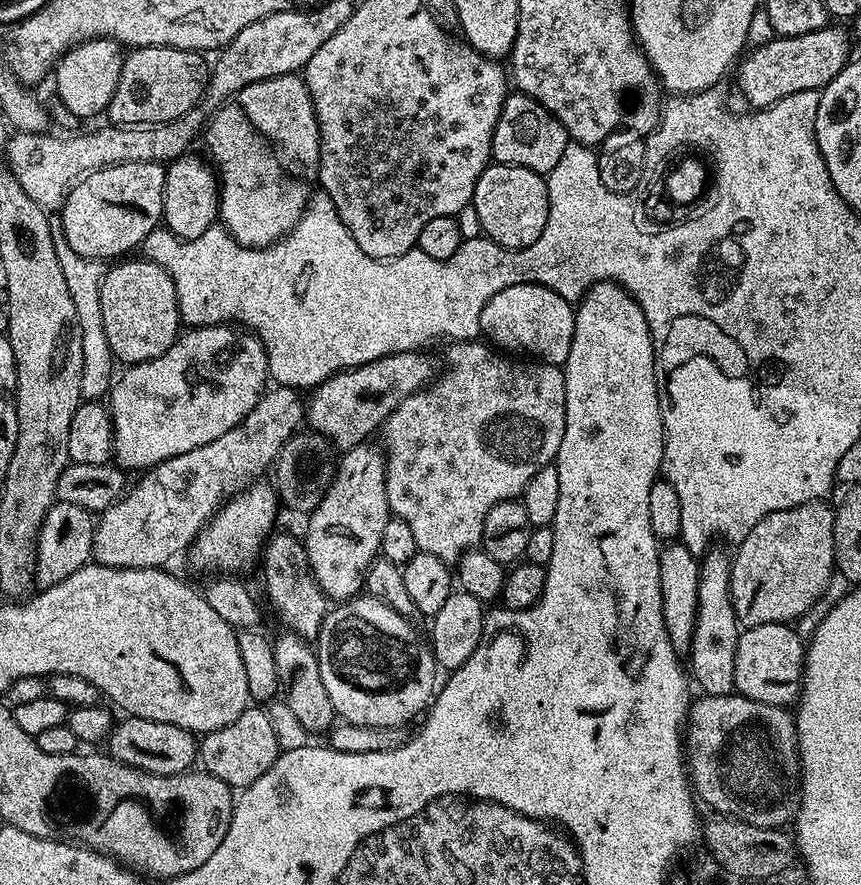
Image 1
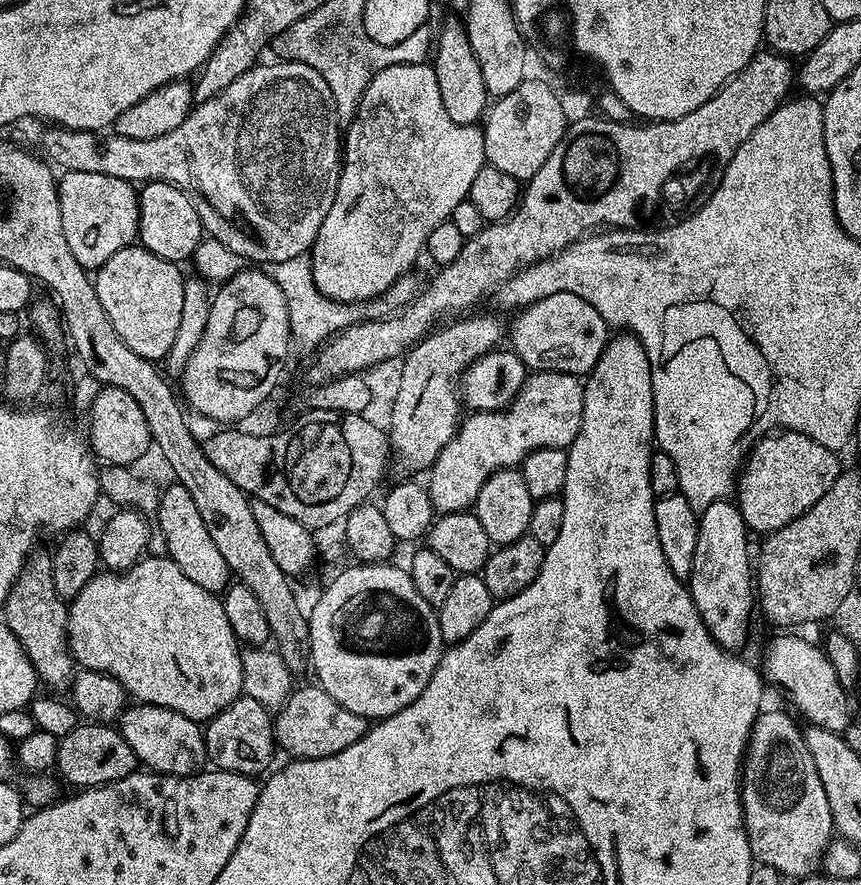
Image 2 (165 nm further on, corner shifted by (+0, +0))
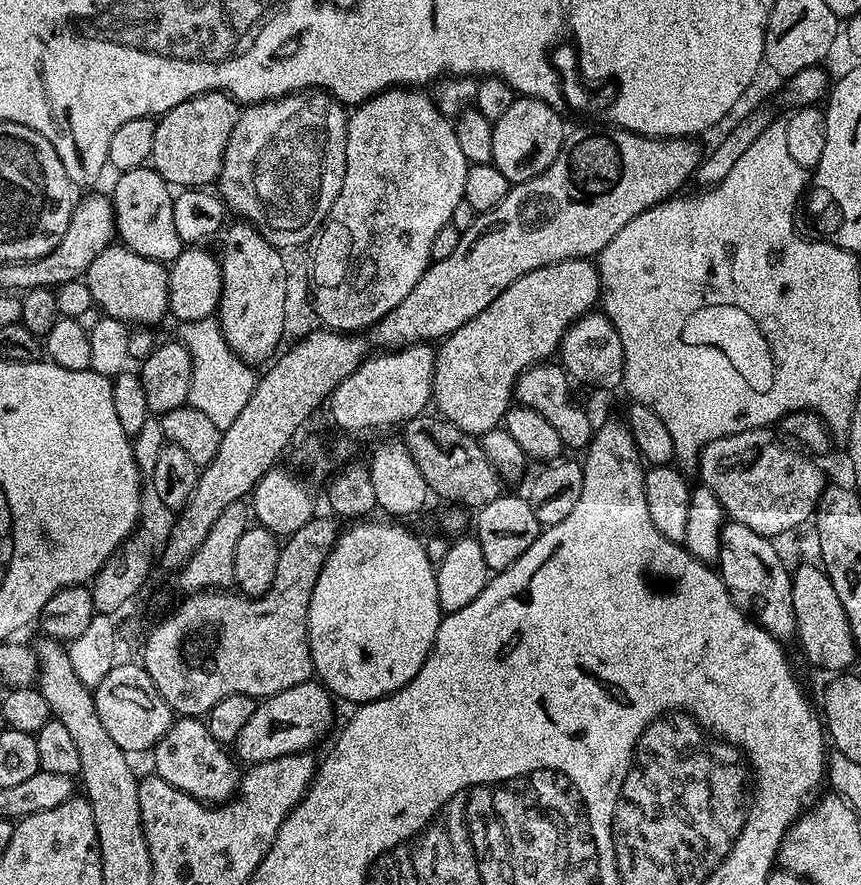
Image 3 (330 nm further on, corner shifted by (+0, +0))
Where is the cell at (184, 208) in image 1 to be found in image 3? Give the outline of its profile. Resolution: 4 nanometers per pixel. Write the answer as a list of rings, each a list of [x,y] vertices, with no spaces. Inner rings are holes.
[[[151,166],[122,172],[115,178],[116,185],[110,191],[110,199],[116,215],[116,236],[119,243],[151,260],[176,260],[182,251],[182,238],[178,230],[174,230],[176,202],[173,189]]]

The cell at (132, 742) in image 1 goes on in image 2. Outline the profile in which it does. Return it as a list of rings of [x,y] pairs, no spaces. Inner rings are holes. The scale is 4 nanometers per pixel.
[[[80,722],[77,723],[76,729],[70,734],[59,737],[58,754],[56,755],[55,771],[60,772],[59,779],[65,780],[68,784],[77,784],[77,789],[96,788],[99,784],[109,784],[115,780],[121,780],[137,771],[138,761],[133,754],[130,746],[127,745],[126,739],[121,734],[119,727],[113,726],[108,722]]]

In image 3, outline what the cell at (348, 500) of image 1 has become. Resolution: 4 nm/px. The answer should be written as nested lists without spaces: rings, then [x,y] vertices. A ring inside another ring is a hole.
[[[591,259],[563,260],[538,270],[530,270],[518,282],[504,288],[482,314],[470,318],[458,330],[439,341],[435,349],[436,365],[432,379],[432,400],[435,411],[463,432],[477,438],[501,427],[504,413],[514,400],[516,380],[529,367],[557,355],[563,335],[577,319],[591,313],[601,299],[600,269]]]

